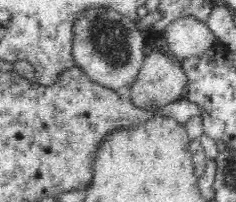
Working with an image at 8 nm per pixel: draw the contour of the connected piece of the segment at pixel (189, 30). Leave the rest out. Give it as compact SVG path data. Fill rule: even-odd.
M185 16L174 20L162 33L167 41L171 56L180 62L190 57L203 57L212 46L217 44L216 36L207 26L194 16Z

